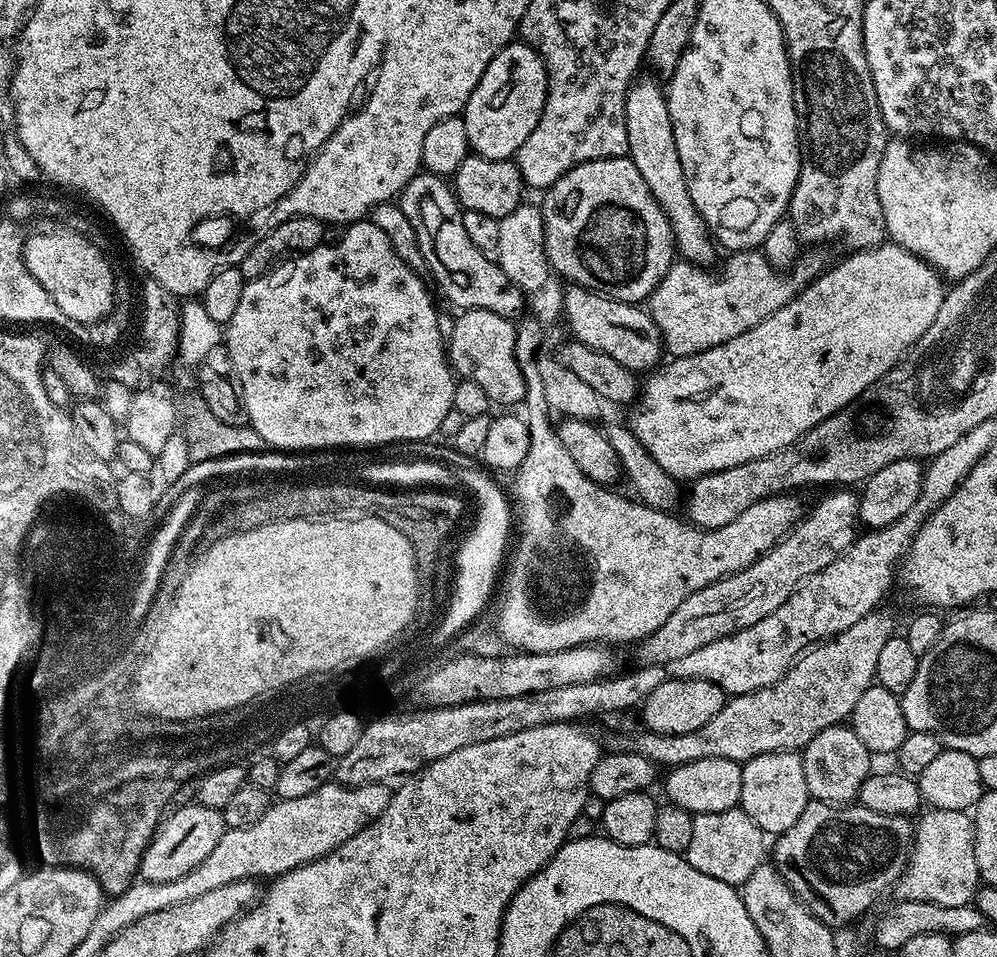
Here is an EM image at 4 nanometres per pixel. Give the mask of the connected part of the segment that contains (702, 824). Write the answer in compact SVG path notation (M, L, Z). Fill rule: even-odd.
M740 807L722 810L718 814L695 814L692 821L694 831L690 834L686 859L694 870L702 870L702 874L710 874L710 878L718 878L718 882L742 886L746 878L750 878L750 874L765 863L766 834Z

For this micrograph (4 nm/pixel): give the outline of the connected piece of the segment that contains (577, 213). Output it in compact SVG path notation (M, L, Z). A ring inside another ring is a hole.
M627 156L582 162L566 170L566 174L547 188L543 196L544 204L541 203L539 209L544 219L549 269L555 275L557 272L565 276L572 284L580 284L615 300L635 305L647 301L674 263L677 250L662 206L658 206L654 194L650 194L642 174L638 174L638 166L634 166Z

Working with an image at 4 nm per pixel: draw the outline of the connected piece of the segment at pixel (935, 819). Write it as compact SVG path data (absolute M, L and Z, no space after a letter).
M928 808L915 821L908 865L894 885L895 895L902 900L934 902L938 906L966 906L975 901L981 884L978 862L974 858L971 815L958 810Z

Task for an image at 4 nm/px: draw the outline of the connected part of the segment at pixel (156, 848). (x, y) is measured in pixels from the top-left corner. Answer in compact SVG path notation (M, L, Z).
M189 802L185 808L180 808L172 817L161 823L156 835L148 843L147 850L140 863L140 876L150 882L174 882L182 878L182 874L190 874L218 846L218 838L226 830L224 818L219 808L207 808L195 802Z

